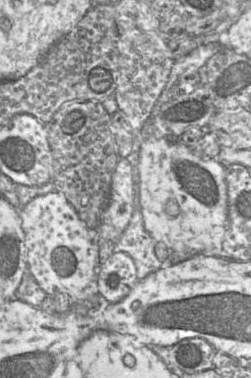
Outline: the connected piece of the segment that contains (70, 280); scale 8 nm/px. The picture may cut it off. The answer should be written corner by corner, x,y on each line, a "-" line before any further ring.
58,191
36,196
19,209
19,215
27,248
27,273
47,296
52,297
57,293
64,293
70,301
82,301
96,296
98,292
96,243
90,239
90,229
66,197

